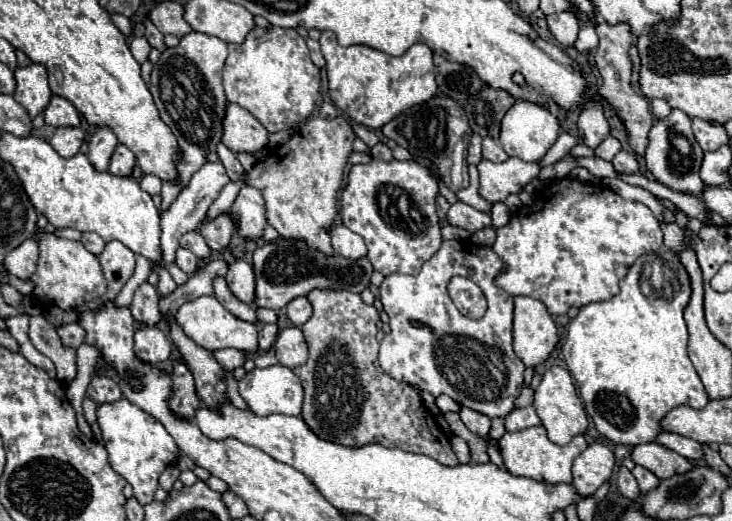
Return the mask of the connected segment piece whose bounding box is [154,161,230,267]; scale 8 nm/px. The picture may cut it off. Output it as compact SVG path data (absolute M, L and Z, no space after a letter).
M208 161L208 163L204 163L194 175L192 175L192 179L190 179L190 183L180 191L180 195L178 195L178 199L172 203L172 207L168 209L168 211L164 211L162 213L162 235L160 235L160 241L162 241L162 257L160 257L160 261L158 263L154 263L154 265L158 265L158 267L168 267L172 261L174 261L174 255L176 255L176 249L180 247L178 245L178 239L186 233L186 231L194 231L200 223L202 223L202 219L204 219L204 215L206 215L206 209L212 205L212 201L220 195L220 191L222 191L222 187L228 183L230 179L228 179L228 175L226 175L226 169L224 169L224 165L222 165L222 161Z

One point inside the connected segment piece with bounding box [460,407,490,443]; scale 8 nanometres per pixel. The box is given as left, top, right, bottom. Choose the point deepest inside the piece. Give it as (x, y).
(477, 423)

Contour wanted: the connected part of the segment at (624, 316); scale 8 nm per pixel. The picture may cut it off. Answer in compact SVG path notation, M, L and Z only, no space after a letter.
M662 249L660 253L650 253L636 259L628 275L620 281L620 293L616 297L580 307L578 317L570 321L568 335L562 345L562 357L570 375L580 387L586 413L592 417L596 429L606 439L632 447L650 443L660 433L662 415L666 415L670 409L678 405L702 409L710 401L686 353L688 329L682 313L688 301L690 279L686 269L672 251Z

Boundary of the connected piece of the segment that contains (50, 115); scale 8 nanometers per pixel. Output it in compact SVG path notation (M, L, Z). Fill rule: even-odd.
M52 95L48 107L44 109L44 121L46 121L46 125L52 125L52 127L64 127L64 125L78 127L80 115L68 99Z

